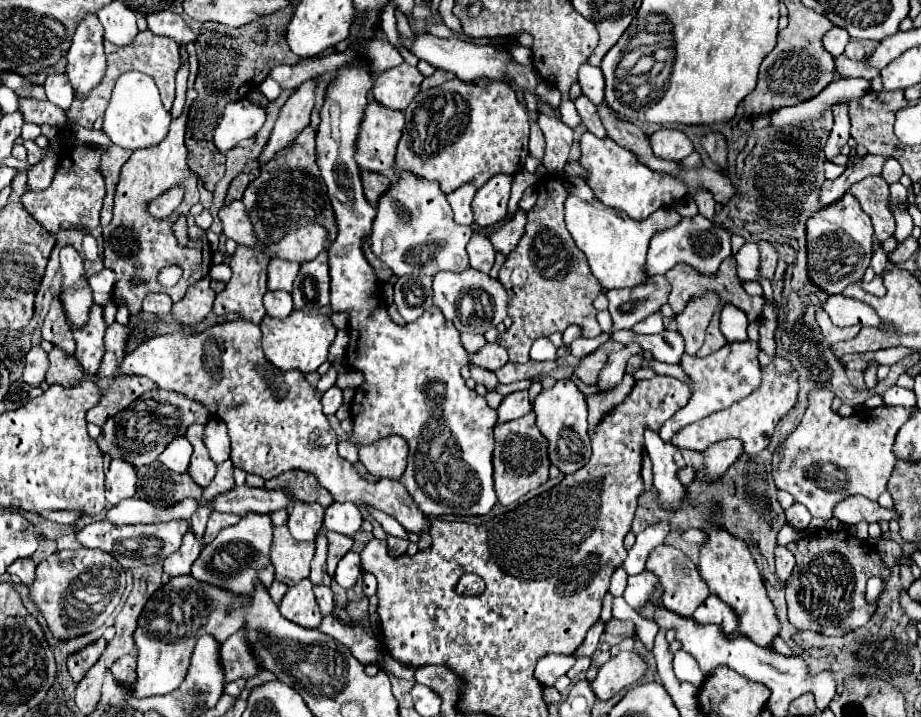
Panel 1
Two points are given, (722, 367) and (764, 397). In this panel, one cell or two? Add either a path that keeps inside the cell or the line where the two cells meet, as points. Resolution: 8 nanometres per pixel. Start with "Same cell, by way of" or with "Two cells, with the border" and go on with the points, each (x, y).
Two cells, with the border (730, 407), (738, 401), (748, 398), (753, 392), (756, 392), (756, 389), (760, 388), (762, 374), (759, 360)

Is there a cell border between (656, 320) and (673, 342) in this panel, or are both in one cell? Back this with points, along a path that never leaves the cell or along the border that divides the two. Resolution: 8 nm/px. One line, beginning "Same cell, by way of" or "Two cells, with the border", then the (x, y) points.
Two cells, with the border (632, 330), (635, 331), (637, 334), (653, 335), (661, 333), (666, 328)

